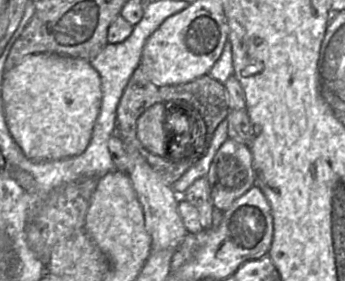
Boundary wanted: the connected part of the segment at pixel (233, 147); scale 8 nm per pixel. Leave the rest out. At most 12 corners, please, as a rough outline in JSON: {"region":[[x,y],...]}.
{"region":[[228,138],[206,177],[226,211],[255,185],[249,147]]}

